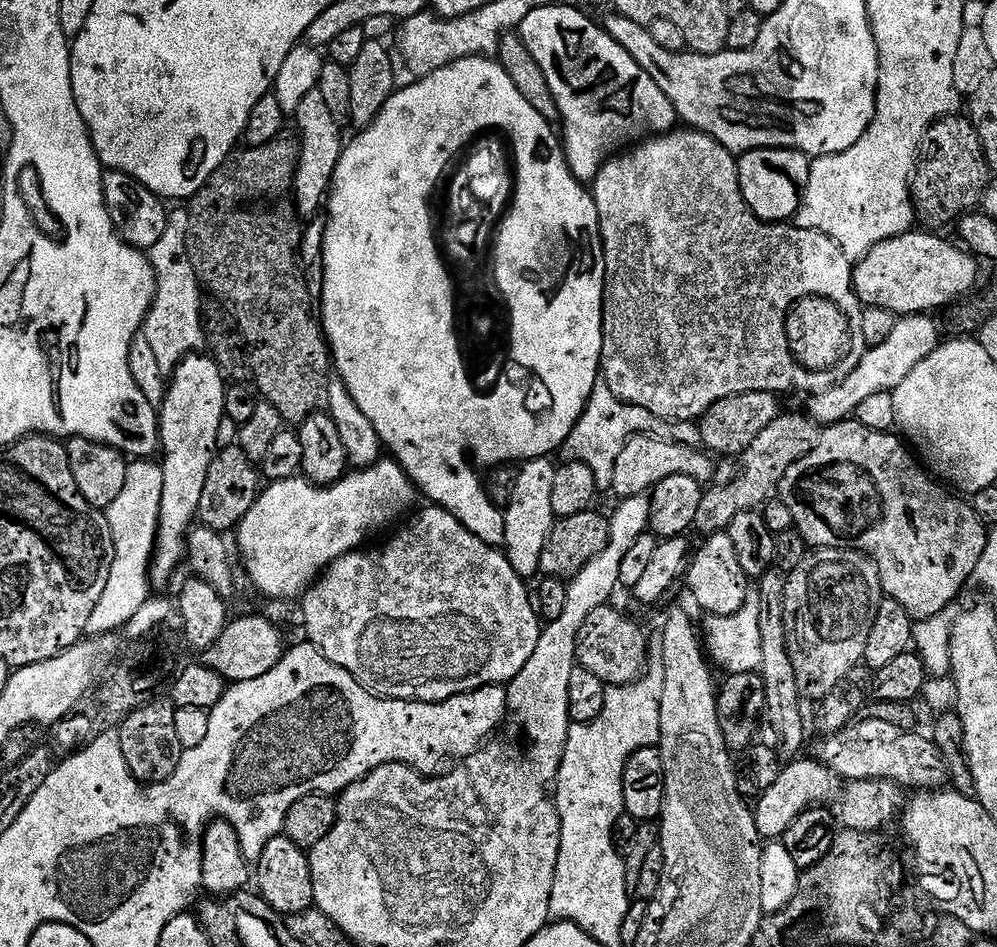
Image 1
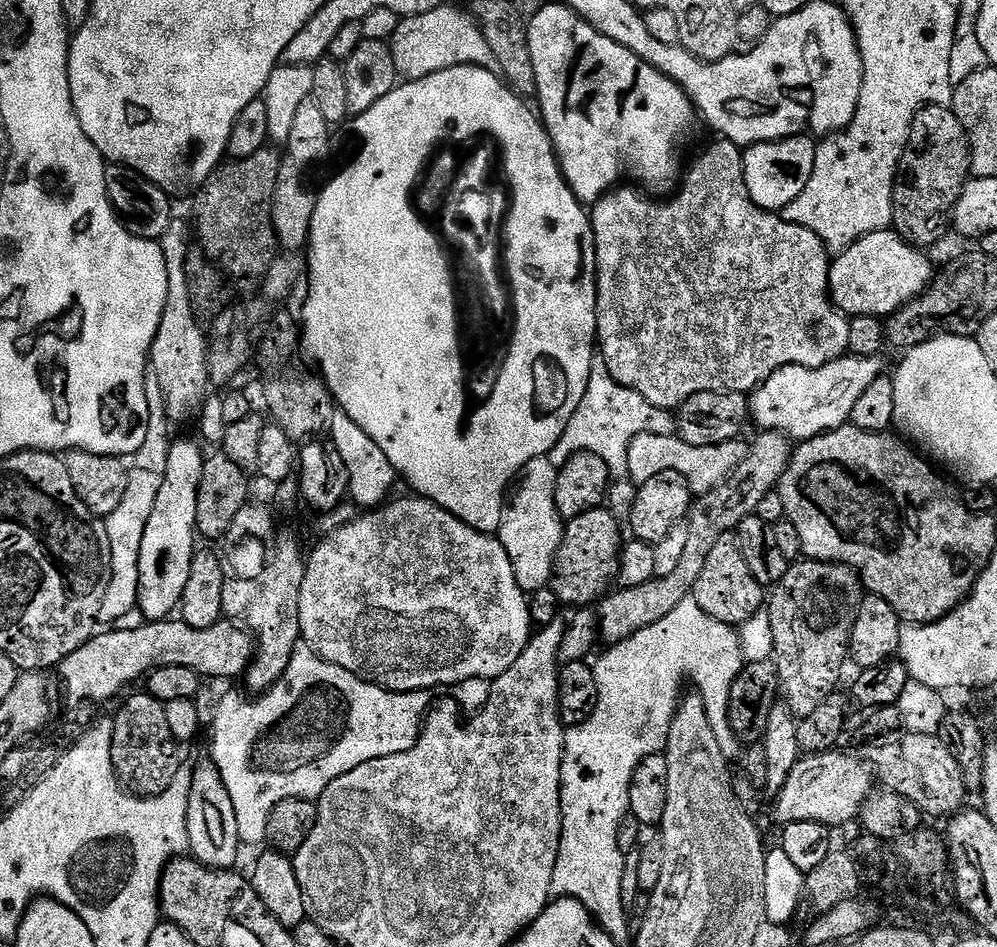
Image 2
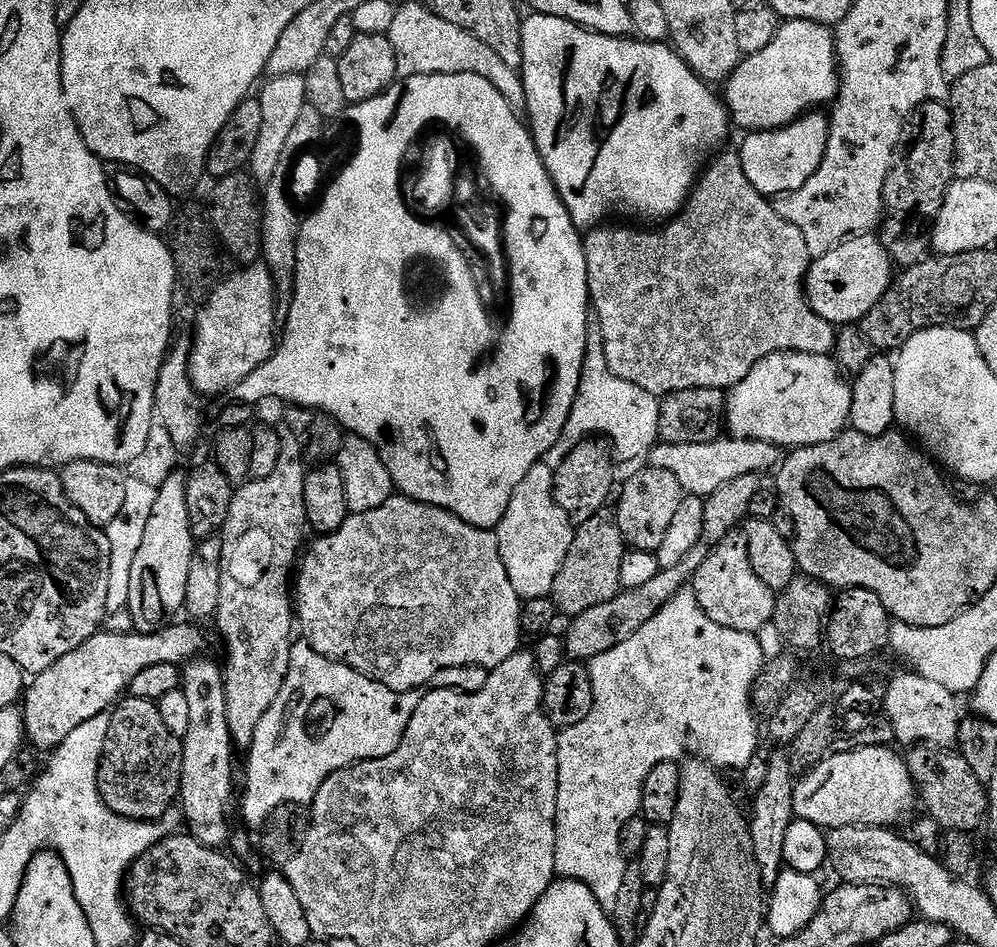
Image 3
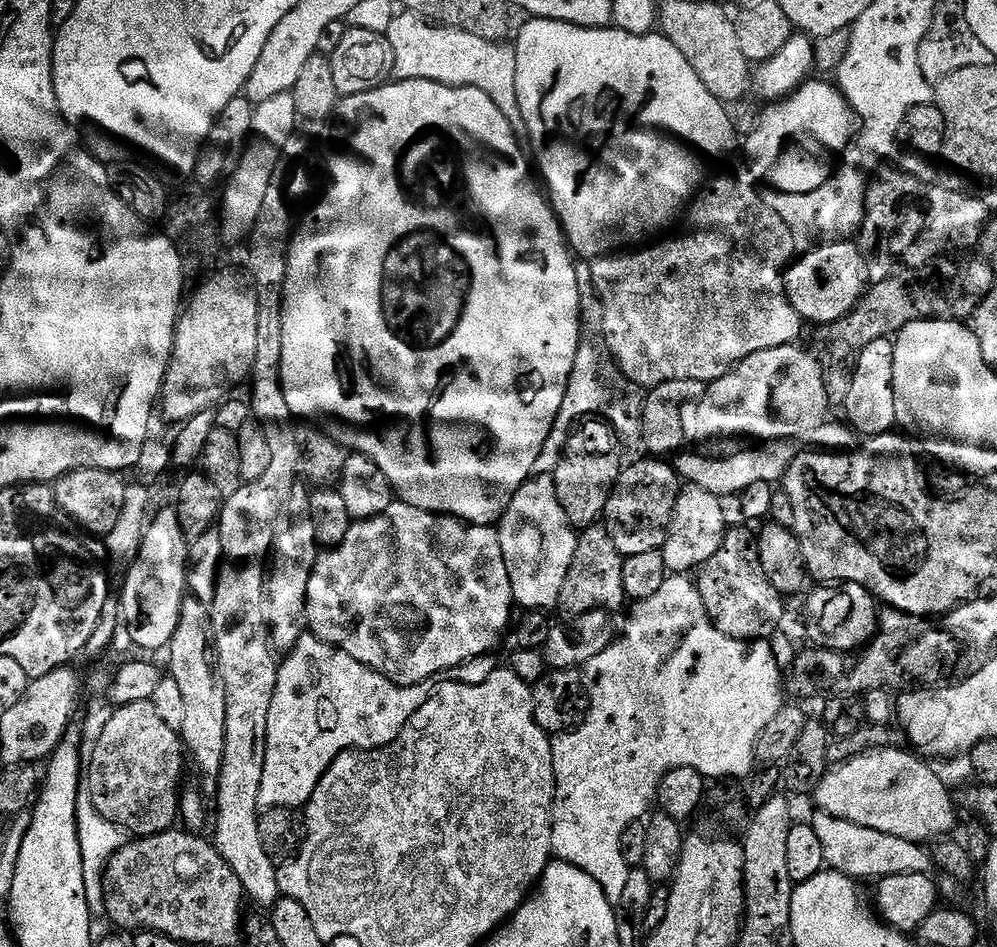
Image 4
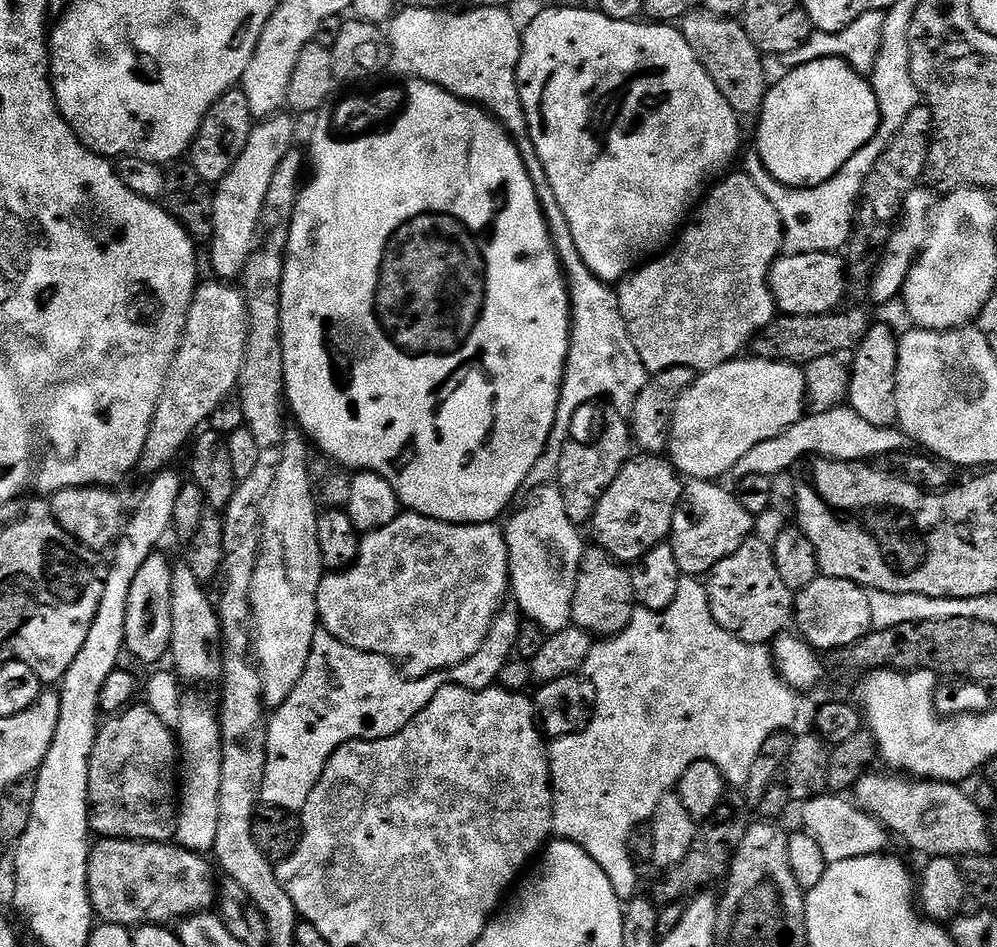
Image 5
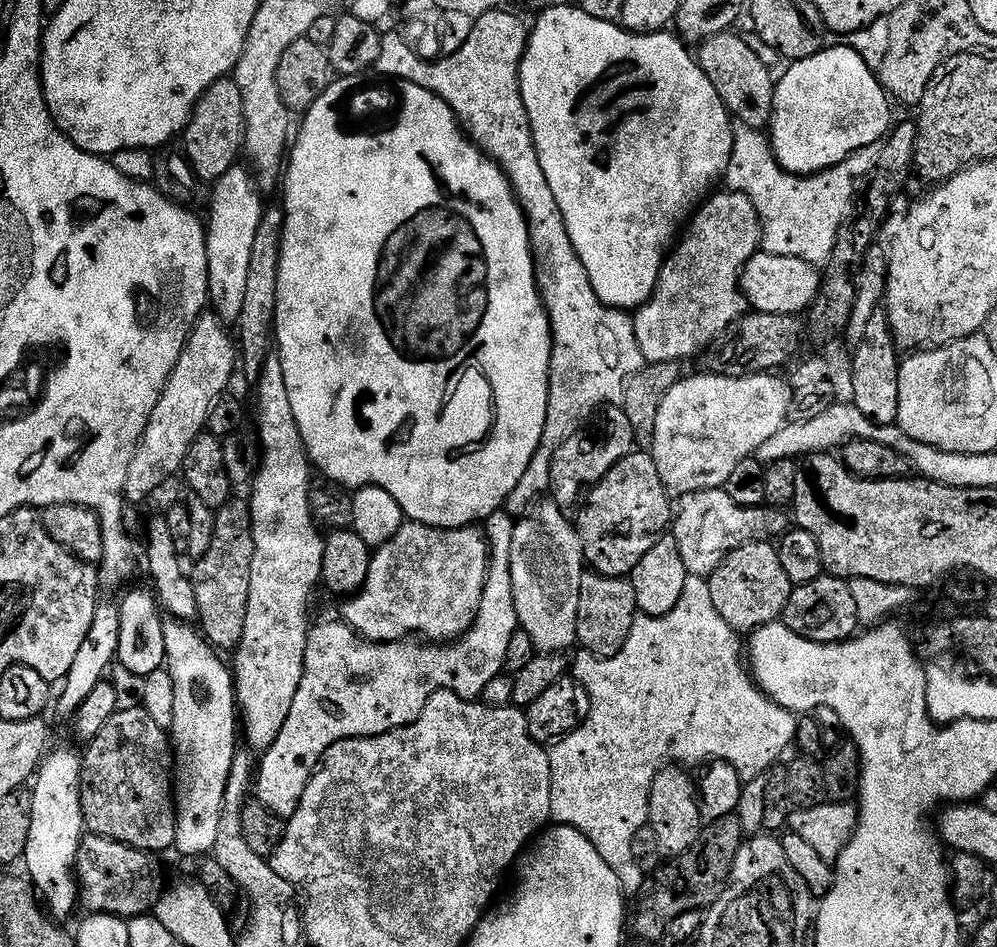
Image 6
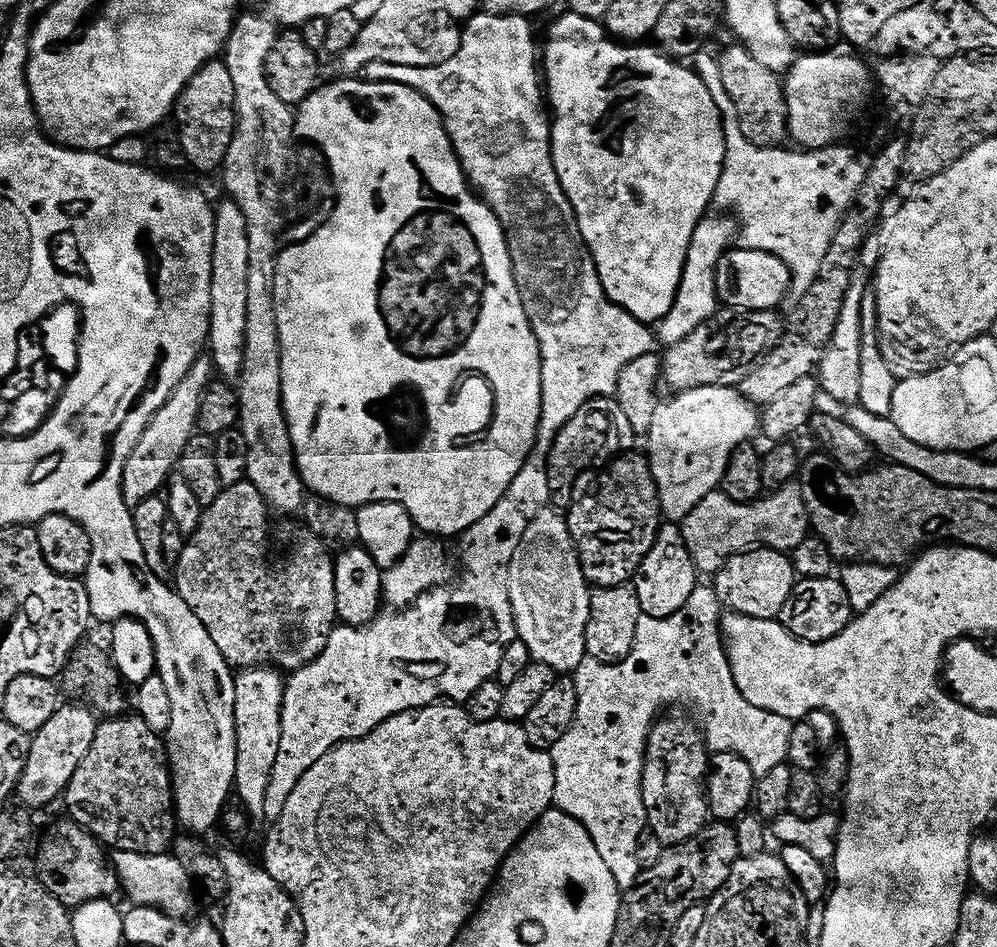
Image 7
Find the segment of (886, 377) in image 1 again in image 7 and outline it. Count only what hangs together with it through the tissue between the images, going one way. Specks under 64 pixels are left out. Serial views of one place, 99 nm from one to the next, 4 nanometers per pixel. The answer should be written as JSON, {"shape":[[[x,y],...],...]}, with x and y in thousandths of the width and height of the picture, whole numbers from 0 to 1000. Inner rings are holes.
{"shape":[[[704,408],[700,412],[679,414],[673,420],[675,422],[667,421],[662,426],[656,437],[656,450],[652,450],[648,461],[648,485],[662,523],[665,548],[670,551],[685,551],[692,539],[696,539],[696,534],[704,530],[704,526],[726,511],[734,482],[754,465],[752,463],[757,456],[759,459],[763,455],[764,439],[759,428],[753,427],[745,414],[737,409]]]}

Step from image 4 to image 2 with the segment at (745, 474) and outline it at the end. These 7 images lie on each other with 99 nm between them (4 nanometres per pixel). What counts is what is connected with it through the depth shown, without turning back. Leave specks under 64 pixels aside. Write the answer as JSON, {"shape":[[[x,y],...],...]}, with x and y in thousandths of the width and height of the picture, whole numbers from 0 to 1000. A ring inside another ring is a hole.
{"shape":[[[642,458],[632,469],[630,503],[641,513],[652,508],[657,501],[668,498],[682,501],[693,516],[695,525],[699,526],[716,517],[738,493],[743,492],[751,475],[751,470],[747,467],[745,469],[744,466],[745,464],[739,463],[732,467],[724,467],[720,471],[693,471],[684,467],[677,458]]]}

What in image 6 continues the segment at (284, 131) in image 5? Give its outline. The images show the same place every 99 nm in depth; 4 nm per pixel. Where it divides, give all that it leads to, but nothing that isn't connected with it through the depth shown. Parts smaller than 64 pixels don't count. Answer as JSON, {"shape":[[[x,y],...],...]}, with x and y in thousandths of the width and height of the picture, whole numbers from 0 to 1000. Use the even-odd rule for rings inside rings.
{"shape":[[[238,175],[227,180],[223,188],[216,191],[211,203],[211,221],[213,225],[207,228],[207,268],[209,269],[209,315],[211,325],[216,333],[225,339],[226,343],[233,344],[240,339],[243,323],[247,316],[247,298],[251,290],[251,264],[255,264],[255,247],[259,247],[259,239],[265,229],[266,212],[261,212],[263,206],[256,185],[248,176]]]}

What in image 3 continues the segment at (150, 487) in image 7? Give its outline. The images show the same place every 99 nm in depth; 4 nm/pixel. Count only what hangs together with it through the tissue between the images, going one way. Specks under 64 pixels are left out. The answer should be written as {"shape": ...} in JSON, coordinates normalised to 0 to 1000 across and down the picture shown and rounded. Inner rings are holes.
{"shape":[[[258,277],[242,282],[234,291],[226,290],[221,299],[208,309],[205,322],[197,334],[197,355],[192,356],[190,374],[190,399],[202,419],[221,418],[232,410],[244,407],[259,391],[259,386],[268,383],[279,362],[279,343],[277,340],[277,303],[271,285]]]}

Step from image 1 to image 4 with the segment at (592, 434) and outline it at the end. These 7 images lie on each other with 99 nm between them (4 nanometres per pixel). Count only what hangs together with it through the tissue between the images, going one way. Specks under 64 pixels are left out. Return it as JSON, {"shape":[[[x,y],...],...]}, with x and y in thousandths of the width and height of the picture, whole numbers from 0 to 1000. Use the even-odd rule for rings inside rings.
{"shape":[[[583,362],[576,378],[576,391],[572,395],[568,420],[564,420],[564,433],[560,433],[560,441],[552,454],[552,463],[548,463],[548,471],[544,471],[540,488],[536,488],[537,502],[552,503],[557,498],[570,461],[574,459],[580,446],[587,441],[602,440],[609,444],[627,470],[634,469],[637,465],[639,468],[643,464],[647,415],[641,405],[636,405],[627,398],[616,379],[608,378],[607,369],[603,364],[602,367],[598,363]]]}

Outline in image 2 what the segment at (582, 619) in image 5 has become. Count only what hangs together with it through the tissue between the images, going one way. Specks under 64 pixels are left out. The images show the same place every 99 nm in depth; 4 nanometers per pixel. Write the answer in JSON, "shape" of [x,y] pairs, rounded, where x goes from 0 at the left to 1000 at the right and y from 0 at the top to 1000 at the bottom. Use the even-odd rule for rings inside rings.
{"shape":[[[603,534],[592,539],[588,543],[580,543],[580,547],[569,550],[566,555],[564,577],[560,577],[558,592],[554,599],[554,615],[552,620],[556,627],[560,627],[563,639],[594,640],[615,620],[619,604],[622,603],[622,553],[614,541],[609,541],[609,535]]]}

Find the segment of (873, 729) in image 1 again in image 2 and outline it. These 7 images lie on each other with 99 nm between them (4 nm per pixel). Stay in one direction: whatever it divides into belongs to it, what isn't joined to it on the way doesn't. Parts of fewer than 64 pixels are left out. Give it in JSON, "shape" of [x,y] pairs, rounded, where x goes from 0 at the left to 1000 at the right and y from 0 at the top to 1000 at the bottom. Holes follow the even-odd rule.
{"shape":[[[908,772],[906,775],[876,785],[871,792],[869,803],[878,823],[882,827],[884,824],[890,835],[898,836],[905,843],[917,847],[928,863],[954,864],[968,852],[969,833],[965,809],[961,809],[961,800],[957,800],[950,784],[942,776],[934,777]]]}

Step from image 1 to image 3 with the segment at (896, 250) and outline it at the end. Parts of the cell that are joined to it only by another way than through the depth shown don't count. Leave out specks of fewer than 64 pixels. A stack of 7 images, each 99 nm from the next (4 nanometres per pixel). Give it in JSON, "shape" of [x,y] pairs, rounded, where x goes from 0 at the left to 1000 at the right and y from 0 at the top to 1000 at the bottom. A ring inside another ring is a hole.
{"shape":[[[879,247],[856,249],[832,264],[832,268],[824,268],[811,278],[806,308],[816,332],[837,344],[859,344],[881,323],[897,295],[895,271],[881,250]]]}

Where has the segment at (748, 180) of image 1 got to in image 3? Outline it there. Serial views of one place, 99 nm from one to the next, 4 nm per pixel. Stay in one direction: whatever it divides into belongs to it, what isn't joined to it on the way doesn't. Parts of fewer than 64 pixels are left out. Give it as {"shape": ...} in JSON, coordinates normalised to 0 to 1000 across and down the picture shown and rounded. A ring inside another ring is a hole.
{"shape":[[[815,116],[786,135],[747,143],[740,164],[744,180],[748,180],[748,188],[752,188],[752,196],[771,209],[789,207],[791,203],[808,196],[828,163],[830,128],[831,124],[825,117]]]}

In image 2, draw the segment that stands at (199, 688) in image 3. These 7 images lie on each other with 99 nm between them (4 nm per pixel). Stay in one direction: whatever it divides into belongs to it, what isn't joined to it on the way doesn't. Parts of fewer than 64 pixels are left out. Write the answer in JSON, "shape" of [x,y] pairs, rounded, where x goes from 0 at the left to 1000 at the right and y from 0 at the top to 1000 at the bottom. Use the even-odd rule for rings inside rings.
{"shape":[[[205,800],[198,811],[194,810],[192,817],[191,847],[187,860],[192,907],[206,912],[208,917],[236,918],[243,897],[243,884],[239,876],[239,860],[235,860],[235,847],[231,847],[231,834],[227,834],[219,809],[211,800]]]}

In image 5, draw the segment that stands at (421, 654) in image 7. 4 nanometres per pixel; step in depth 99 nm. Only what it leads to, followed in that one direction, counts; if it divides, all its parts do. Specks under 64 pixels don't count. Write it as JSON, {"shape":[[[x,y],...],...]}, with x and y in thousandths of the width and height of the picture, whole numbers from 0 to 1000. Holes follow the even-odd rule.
{"shape":[[[513,645],[498,646],[497,655],[488,674],[474,693],[451,706],[433,710],[430,714],[418,718],[410,718],[398,702],[383,691],[371,691],[355,682],[347,682],[347,678],[335,674],[335,669],[318,665],[315,669],[315,682],[311,686],[311,695],[307,699],[307,707],[303,716],[299,716],[299,724],[295,724],[291,737],[287,737],[287,741],[283,741],[283,746],[276,749],[269,760],[267,817],[263,822],[261,845],[268,852],[281,853],[284,857],[294,860],[300,859],[307,851],[327,805],[347,784],[378,781],[399,775],[399,771],[406,769],[426,748],[431,737],[435,737],[435,733],[439,733],[439,729],[443,729],[447,722],[458,722],[476,731],[494,725],[499,716],[499,707],[504,707],[504,703],[508,703],[508,699],[515,696],[518,686],[524,650],[521,645]]]}

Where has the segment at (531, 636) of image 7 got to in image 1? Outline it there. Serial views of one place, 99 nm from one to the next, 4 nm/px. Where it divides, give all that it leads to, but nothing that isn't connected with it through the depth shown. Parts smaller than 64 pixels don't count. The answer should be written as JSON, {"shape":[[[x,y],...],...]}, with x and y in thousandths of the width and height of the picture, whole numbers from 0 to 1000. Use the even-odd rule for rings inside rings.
{"shape":[[[550,484],[528,486],[521,491],[522,499],[518,503],[518,512],[514,515],[514,529],[506,542],[506,572],[504,582],[509,587],[512,598],[524,609],[533,610],[542,604],[544,593],[544,577],[548,577],[548,568],[552,568],[554,555],[559,546],[552,534],[552,526],[556,522],[556,501],[559,491]]]}

